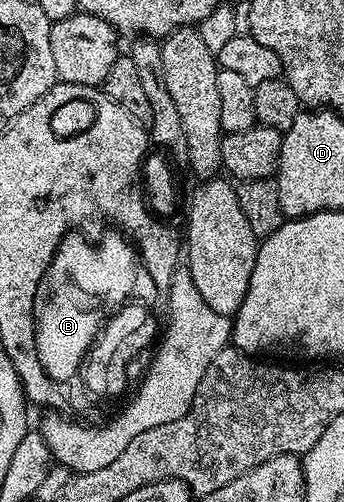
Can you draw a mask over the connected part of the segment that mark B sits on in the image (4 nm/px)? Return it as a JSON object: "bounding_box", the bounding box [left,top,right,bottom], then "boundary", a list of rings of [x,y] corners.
{"bounding_box":[35,231,138,383],"boundary":[[[72,231],[64,236],[63,241],[60,242],[59,249],[56,251],[55,256],[52,259],[51,265],[48,267],[48,271],[45,275],[44,287],[47,291],[50,299],[46,300],[44,303],[41,302],[36,311],[36,329],[35,329],[35,348],[38,352],[38,359],[42,362],[42,367],[45,369],[46,373],[53,382],[62,383],[62,381],[70,380],[75,374],[79,374],[81,367],[83,366],[85,357],[87,356],[90,348],[94,344],[96,338],[99,335],[100,330],[102,329],[106,317],[100,314],[103,310],[106,310],[106,313],[113,312],[118,308],[122,307],[129,299],[133,292],[134,277],[136,270],[138,268],[138,255],[135,249],[135,246],[121,233],[118,231],[113,231],[114,233],[106,234],[98,244],[92,245],[84,236],[80,235],[81,232]]]}

